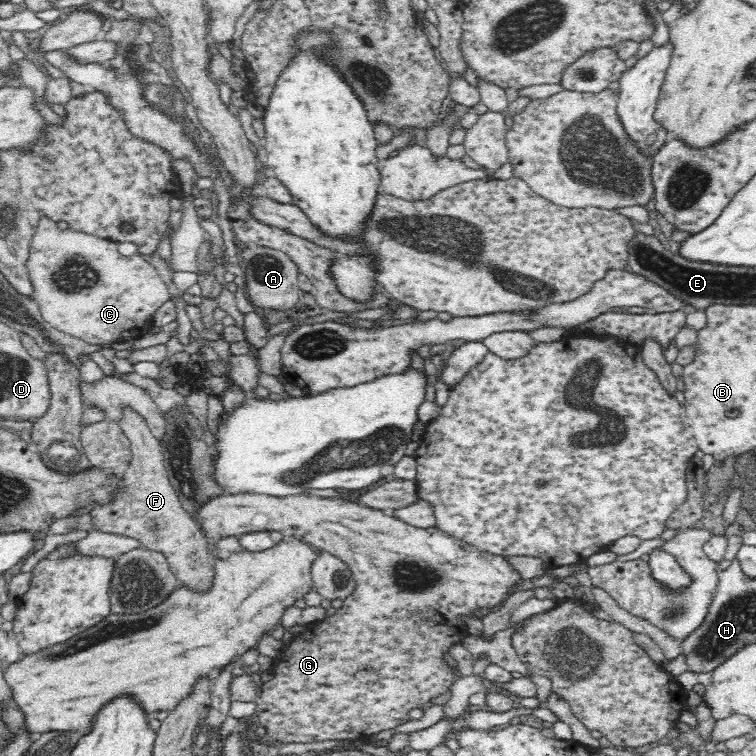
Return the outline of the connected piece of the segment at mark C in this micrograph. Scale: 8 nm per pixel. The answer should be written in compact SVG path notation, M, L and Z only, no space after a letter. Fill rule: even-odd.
M46 215L39 218L29 246L26 268L33 286L32 299L39 306L41 315L47 323L92 345L112 343L118 338L134 339L149 332L151 314L170 300L168 286L162 281L156 268L144 260L138 252L124 256L118 251L118 245L116 241L82 233L81 230L70 228L62 230L56 221Z

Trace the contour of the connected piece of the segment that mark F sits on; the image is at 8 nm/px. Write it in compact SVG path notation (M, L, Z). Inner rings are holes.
M123 406L121 413L118 424L130 439L132 462L123 476L123 484L115 500L88 510L97 524L96 530L141 540L145 548L164 554L180 586L194 592L206 592L212 588L214 580L208 539L204 537L198 522L181 506L166 470L162 445L150 432L146 420L130 406Z

